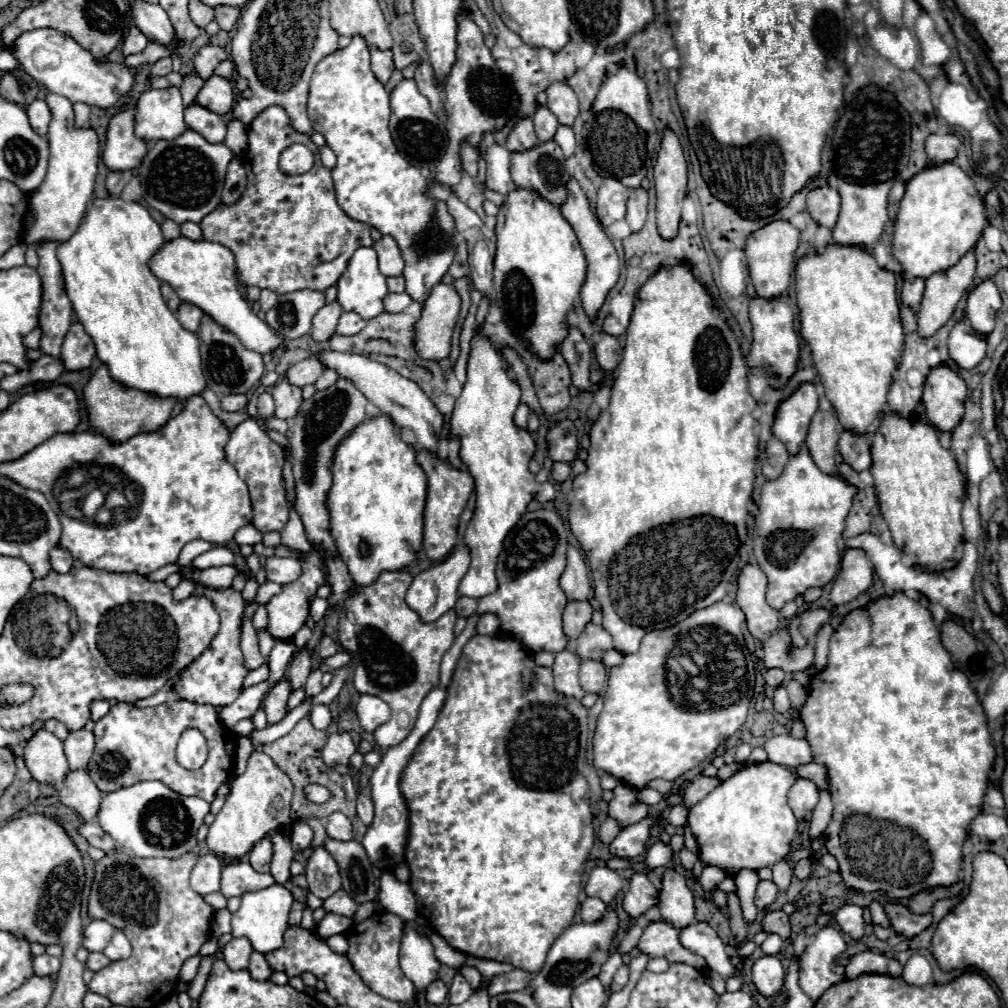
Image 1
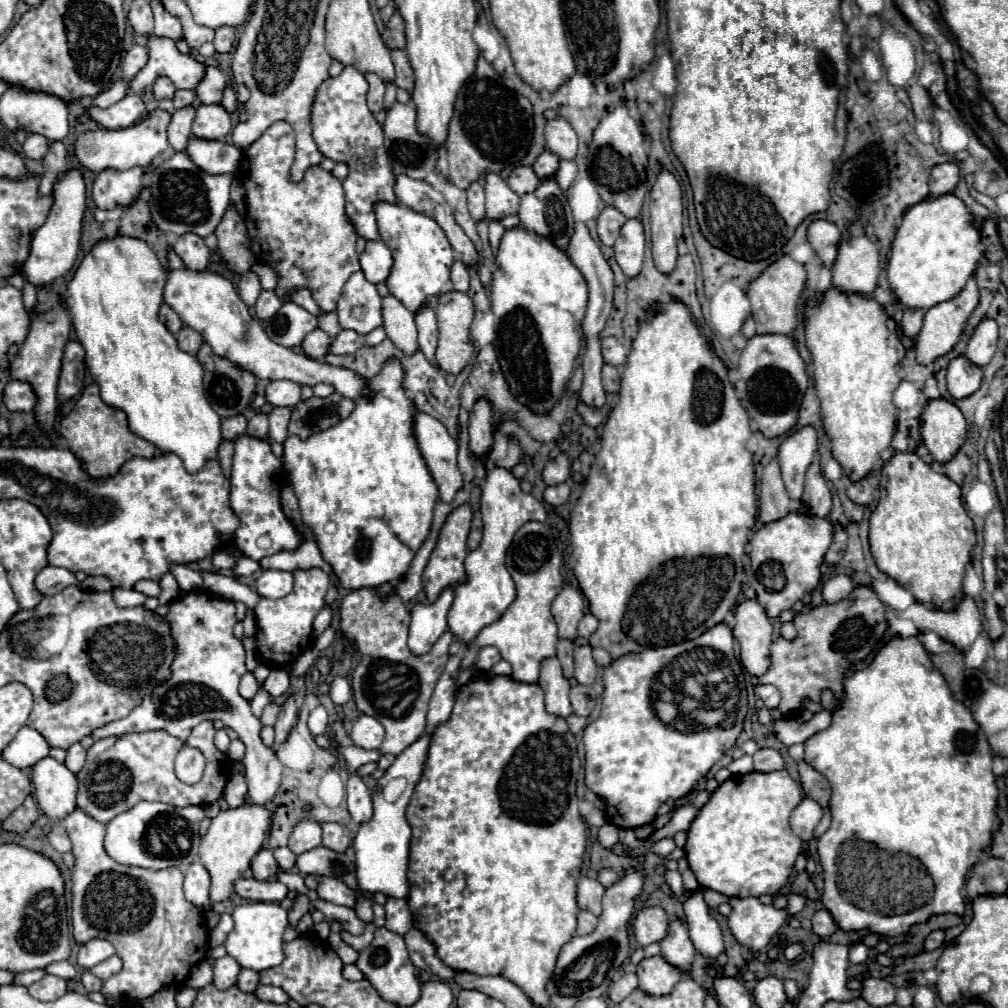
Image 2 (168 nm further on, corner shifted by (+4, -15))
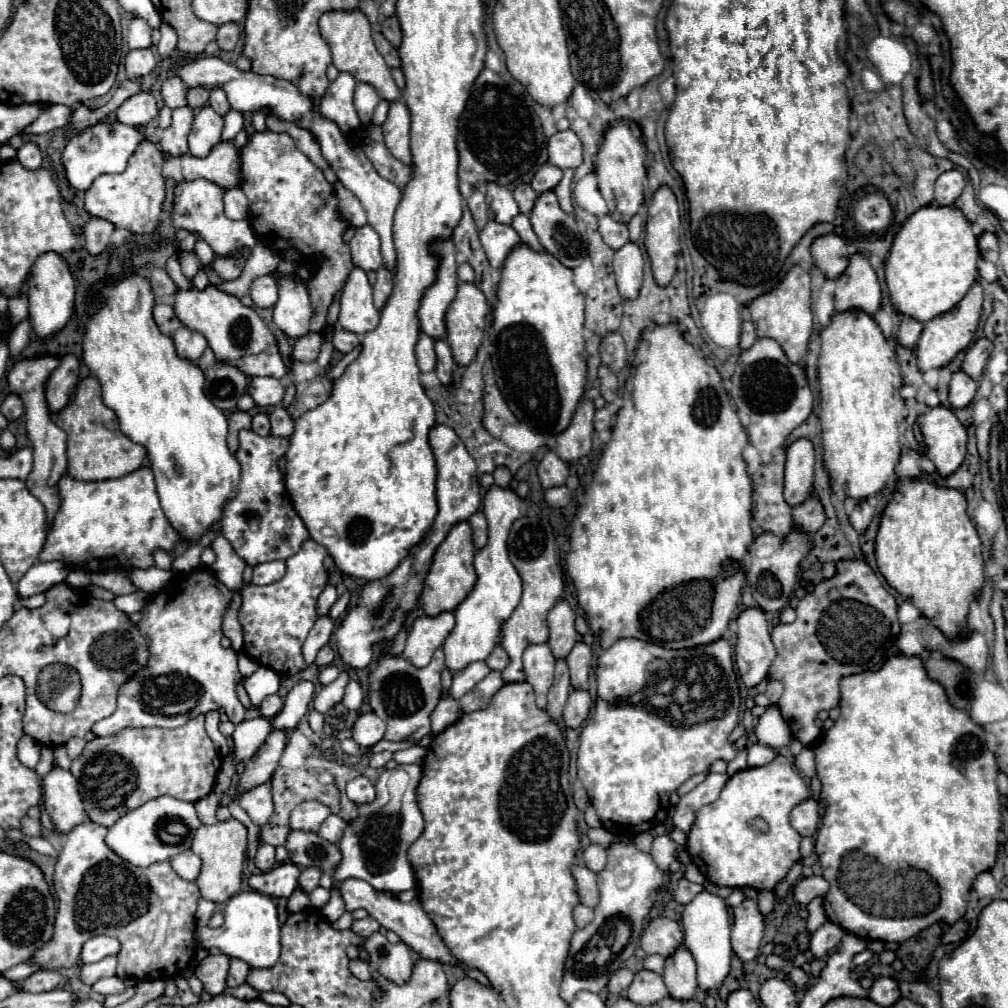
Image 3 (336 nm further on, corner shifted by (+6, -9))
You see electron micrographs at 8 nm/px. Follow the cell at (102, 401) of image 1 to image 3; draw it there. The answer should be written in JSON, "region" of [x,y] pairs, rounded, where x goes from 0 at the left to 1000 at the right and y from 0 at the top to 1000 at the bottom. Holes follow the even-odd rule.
{"region":[[[93,373],[77,379],[69,401],[60,407],[58,423],[67,431],[67,470],[75,476],[109,476],[137,466],[145,456],[145,444],[131,438],[117,425],[117,415],[99,393],[99,381]]]}

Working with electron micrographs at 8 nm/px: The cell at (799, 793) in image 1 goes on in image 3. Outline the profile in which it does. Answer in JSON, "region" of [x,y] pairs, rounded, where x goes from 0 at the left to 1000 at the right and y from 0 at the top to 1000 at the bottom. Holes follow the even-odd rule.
{"region":[[[802,792],[786,802],[784,806],[784,817],[794,829],[808,829],[813,817],[813,806],[812,796],[808,792]]]}

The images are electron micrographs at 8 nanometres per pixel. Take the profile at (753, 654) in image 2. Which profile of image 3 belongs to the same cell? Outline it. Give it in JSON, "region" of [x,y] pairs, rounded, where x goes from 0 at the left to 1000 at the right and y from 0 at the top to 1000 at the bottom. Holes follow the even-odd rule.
{"region":[[[740,603],[730,613],[732,617],[732,637],[730,637],[730,659],[736,677],[746,683],[756,677],[762,663],[768,657],[768,641],[763,619],[754,603]]]}

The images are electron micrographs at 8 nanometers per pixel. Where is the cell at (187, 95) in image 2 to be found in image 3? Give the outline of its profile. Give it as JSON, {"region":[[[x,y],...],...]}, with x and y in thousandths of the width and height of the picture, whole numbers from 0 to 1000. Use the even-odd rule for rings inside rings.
{"region":[[[188,87],[185,91],[185,99],[188,107],[200,107],[206,101],[206,89],[204,87]]]}

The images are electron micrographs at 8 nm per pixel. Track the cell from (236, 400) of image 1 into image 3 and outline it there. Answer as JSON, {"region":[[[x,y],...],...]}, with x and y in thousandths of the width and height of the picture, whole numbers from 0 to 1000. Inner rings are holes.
{"region":[[[234,407],[226,413],[226,444],[228,444],[228,448],[234,448],[234,444],[236,444],[236,429],[240,425],[248,425],[248,411]]]}

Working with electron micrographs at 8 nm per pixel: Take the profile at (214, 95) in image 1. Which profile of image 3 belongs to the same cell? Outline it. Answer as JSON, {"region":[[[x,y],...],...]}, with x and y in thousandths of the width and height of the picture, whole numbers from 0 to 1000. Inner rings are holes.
{"region":[[[200,105],[190,123],[190,131],[187,135],[187,145],[192,155],[200,155],[208,151],[208,145],[218,141],[222,119],[218,113],[214,113],[208,105]]]}

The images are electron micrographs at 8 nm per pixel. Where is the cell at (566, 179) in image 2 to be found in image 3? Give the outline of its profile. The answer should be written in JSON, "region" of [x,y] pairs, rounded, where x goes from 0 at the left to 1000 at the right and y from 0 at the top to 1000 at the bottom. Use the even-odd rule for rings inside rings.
{"region":[[[567,167],[560,169],[560,175],[558,175],[556,183],[550,187],[558,208],[562,208],[563,212],[569,210],[569,202],[567,202],[567,175],[569,175],[569,169]]]}

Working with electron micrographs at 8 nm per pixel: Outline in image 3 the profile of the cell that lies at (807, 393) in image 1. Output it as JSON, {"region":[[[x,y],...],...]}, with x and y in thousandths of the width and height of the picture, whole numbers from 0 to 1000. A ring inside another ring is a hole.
{"region":[[[792,435],[780,444],[778,494],[784,502],[798,498],[806,488],[808,476],[808,442],[802,435]]]}

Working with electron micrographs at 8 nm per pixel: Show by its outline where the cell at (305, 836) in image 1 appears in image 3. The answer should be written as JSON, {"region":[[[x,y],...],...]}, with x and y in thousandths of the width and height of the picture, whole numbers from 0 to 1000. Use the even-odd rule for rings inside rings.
{"region":[[[300,796],[290,804],[288,821],[290,823],[302,823],[302,825],[313,825],[325,810],[327,810],[327,804],[321,798]]]}

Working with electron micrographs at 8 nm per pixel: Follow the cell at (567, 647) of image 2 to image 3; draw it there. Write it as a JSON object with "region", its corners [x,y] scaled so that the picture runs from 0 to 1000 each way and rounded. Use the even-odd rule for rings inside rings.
{"region":[[[552,655],[552,669],[550,669],[550,679],[544,687],[544,708],[556,716],[558,712],[558,700],[565,688],[565,671],[563,671],[563,659],[562,655]]]}

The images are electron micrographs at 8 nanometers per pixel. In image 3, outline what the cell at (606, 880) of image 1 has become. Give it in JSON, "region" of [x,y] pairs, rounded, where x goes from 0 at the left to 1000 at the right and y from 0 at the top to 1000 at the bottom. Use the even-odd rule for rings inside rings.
{"region":[[[569,859],[567,867],[571,871],[571,879],[573,879],[573,889],[575,889],[575,897],[589,901],[593,897],[593,877],[591,877],[591,867],[579,859]]]}

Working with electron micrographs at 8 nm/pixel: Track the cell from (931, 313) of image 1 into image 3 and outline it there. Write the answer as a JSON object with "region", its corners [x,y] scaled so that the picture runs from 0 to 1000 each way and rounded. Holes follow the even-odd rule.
{"region":[[[966,280],[960,288],[960,292],[940,310],[925,315],[923,319],[917,321],[915,333],[909,341],[909,353],[911,353],[911,365],[923,367],[923,365],[935,365],[938,363],[952,347],[956,347],[970,325],[970,317],[972,317],[972,310],[974,310],[974,284],[970,280]]]}

